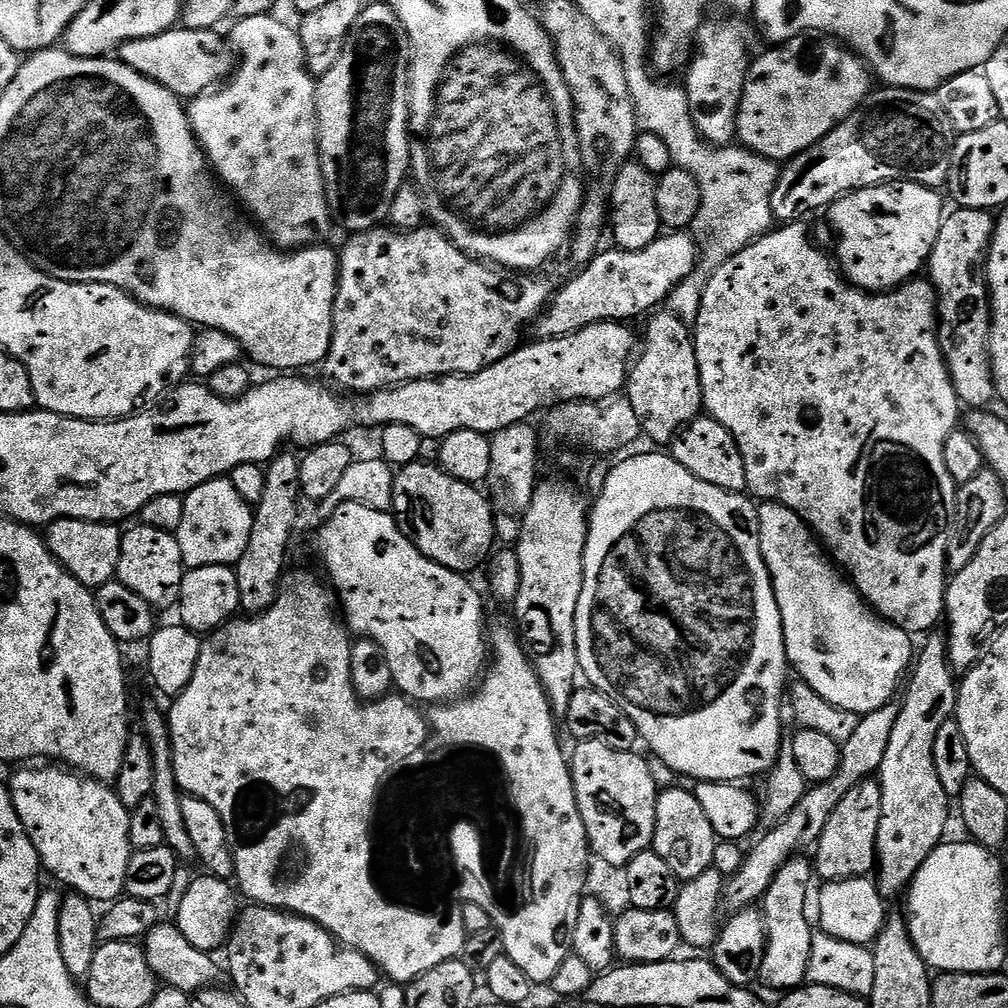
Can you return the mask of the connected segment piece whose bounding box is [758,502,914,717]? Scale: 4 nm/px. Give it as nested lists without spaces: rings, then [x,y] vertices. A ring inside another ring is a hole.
[[[764,502],[759,505],[758,511],[762,558],[772,579],[772,589],[784,627],[784,649],[795,675],[814,686],[814,690],[818,690],[818,694],[822,694],[826,702],[834,702],[834,706],[850,710],[858,717],[870,714],[889,703],[895,697],[892,695],[895,694],[896,687],[898,692],[913,663],[913,637],[873,612],[863,596],[842,575],[841,569],[826,555],[812,529],[801,516],[794,514],[794,510],[781,504]]]

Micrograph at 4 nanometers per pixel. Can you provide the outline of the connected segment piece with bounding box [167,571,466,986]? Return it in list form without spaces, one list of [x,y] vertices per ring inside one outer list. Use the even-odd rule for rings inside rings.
[[[291,572],[283,577],[280,594],[276,597],[274,606],[251,618],[233,618],[203,637],[194,678],[190,678],[180,695],[171,701],[172,712],[167,713],[168,729],[172,735],[174,774],[181,793],[197,796],[199,800],[210,802],[210,806],[218,810],[218,818],[222,818],[222,826],[226,830],[230,846],[234,880],[240,883],[239,891],[244,891],[252,904],[278,908],[282,912],[292,913],[293,916],[314,921],[325,928],[335,940],[340,941],[343,947],[361,952],[389,981],[407,986],[426,974],[426,970],[434,970],[434,966],[442,966],[442,962],[457,959],[464,949],[466,939],[459,910],[453,914],[451,920],[408,916],[408,912],[396,912],[396,908],[388,908],[388,904],[384,904],[384,900],[380,900],[380,896],[372,892],[372,884],[368,884],[368,812],[372,812],[372,792],[376,792],[376,780],[380,780],[380,776],[384,776],[384,772],[388,772],[392,764],[400,764],[400,760],[404,760],[408,752],[416,749],[416,744],[424,741],[424,725],[428,721],[425,713],[420,713],[416,709],[419,707],[403,695],[389,694],[371,702],[365,702],[357,696],[350,678],[353,641],[338,615],[338,597],[335,591],[312,572]]]

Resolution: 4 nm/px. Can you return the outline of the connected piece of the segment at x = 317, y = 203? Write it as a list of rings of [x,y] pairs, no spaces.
[[[272,14],[266,16],[245,16],[235,21],[237,24],[232,28],[230,47],[238,57],[238,63],[235,65],[232,75],[215,90],[209,90],[203,96],[195,97],[187,105],[186,111],[188,113],[188,124],[192,128],[192,133],[196,135],[196,143],[199,144],[204,152],[204,157],[208,159],[208,167],[218,177],[219,183],[235,197],[239,207],[255,221],[261,233],[277,249],[295,250],[315,245],[319,241],[316,240],[319,236],[327,234],[328,224],[330,225],[330,213],[328,211],[324,175],[320,169],[320,142],[316,135],[316,80],[308,72],[306,54],[302,50],[299,31],[293,25],[291,28],[290,25],[283,24],[282,21],[275,20],[274,17],[275,15]]]

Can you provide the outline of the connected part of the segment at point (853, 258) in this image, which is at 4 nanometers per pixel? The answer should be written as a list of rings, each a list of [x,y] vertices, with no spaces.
[[[895,180],[892,184],[877,184],[875,188],[863,188],[836,200],[826,210],[826,216],[834,231],[840,235],[836,244],[835,259],[844,273],[845,280],[864,292],[890,292],[919,277],[928,263],[928,255],[934,250],[938,230],[944,224],[945,197],[934,188],[914,182]]]

